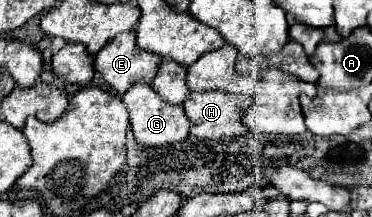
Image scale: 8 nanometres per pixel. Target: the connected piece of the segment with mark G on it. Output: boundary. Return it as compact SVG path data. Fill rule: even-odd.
M136 83L122 95L122 103L128 107L130 125L136 141L144 147L160 147L176 141L184 141L190 131L190 121L182 109L182 105L168 105L160 99L160 95L146 83Z

